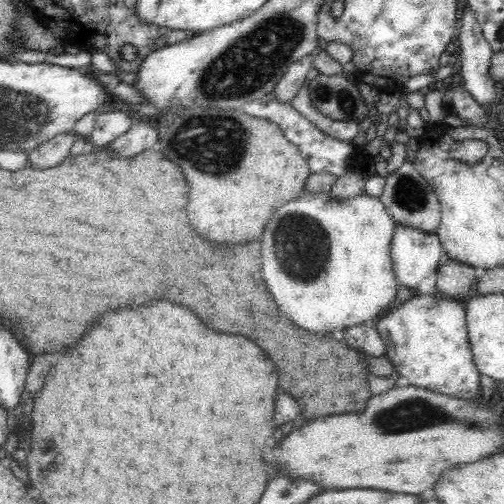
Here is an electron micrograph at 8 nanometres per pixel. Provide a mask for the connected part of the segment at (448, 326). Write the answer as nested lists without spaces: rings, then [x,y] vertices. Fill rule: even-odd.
[[[429,287],[394,307],[377,325],[344,329],[341,338],[364,355],[388,357],[410,385],[459,399],[473,400],[482,388],[470,350],[463,301],[440,295]]]

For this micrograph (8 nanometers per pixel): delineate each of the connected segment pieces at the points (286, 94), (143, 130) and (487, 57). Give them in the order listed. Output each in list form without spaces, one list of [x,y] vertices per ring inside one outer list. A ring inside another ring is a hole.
[[[310,54],[290,64],[282,79],[278,81],[278,84],[275,84],[276,100],[288,104],[294,99],[298,90],[306,86],[306,76],[309,70],[313,68],[314,57],[315,54]]]
[[[134,120],[132,126],[122,136],[113,140],[112,147],[118,157],[131,157],[148,149],[154,149],[158,140],[158,130],[150,122]]]
[[[469,6],[465,7],[462,19],[458,23],[456,42],[461,50],[463,86],[481,106],[485,107],[485,110],[489,112],[488,115],[490,115],[490,110],[499,103],[495,91],[495,82],[490,77],[489,72],[494,53],[489,42],[484,39],[481,24],[477,21],[474,11]]]

